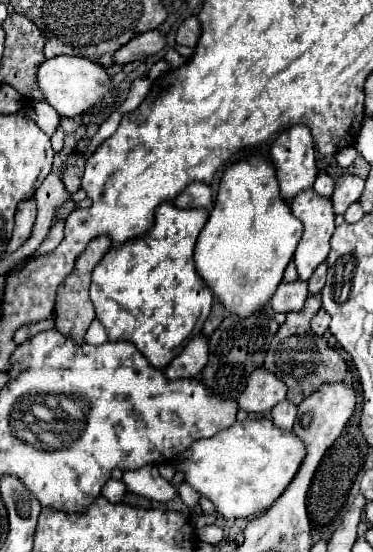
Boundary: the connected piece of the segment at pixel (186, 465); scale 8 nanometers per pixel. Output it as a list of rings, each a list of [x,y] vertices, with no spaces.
[[[245,419],[235,421],[229,429],[223,429],[209,439],[195,441],[195,445],[185,451],[185,459],[175,463],[175,469],[185,471],[185,483],[189,483],[197,493],[211,499],[219,515],[223,515],[225,519],[237,519],[265,513],[283,495],[287,483],[291,483],[295,473],[299,471],[303,457],[305,445],[303,441],[299,441],[299,437],[295,437],[293,431],[279,429],[271,419]]]

